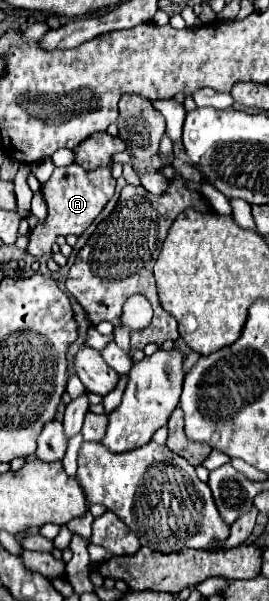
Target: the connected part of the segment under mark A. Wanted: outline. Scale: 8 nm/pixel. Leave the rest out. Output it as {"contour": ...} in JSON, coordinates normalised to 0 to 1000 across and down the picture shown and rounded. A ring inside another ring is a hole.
{"contour":[[[264,273],[242,280],[204,280],[197,293],[152,309],[152,319],[175,339],[175,363],[123,383],[108,383],[100,423],[115,423],[123,429],[190,423],[190,409],[204,406],[212,393],[301,393],[428,323],[428,296],[413,293],[413,280],[398,276],[323,286],[294,273]]]}

